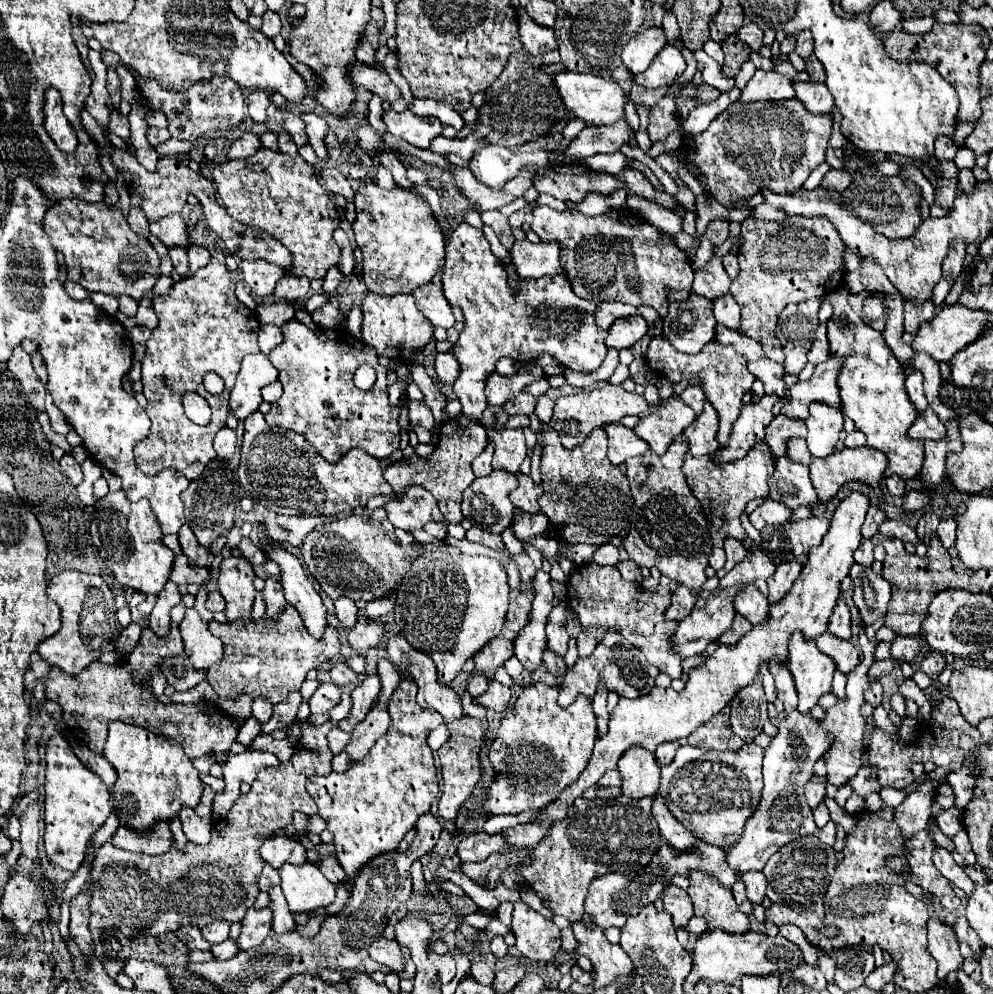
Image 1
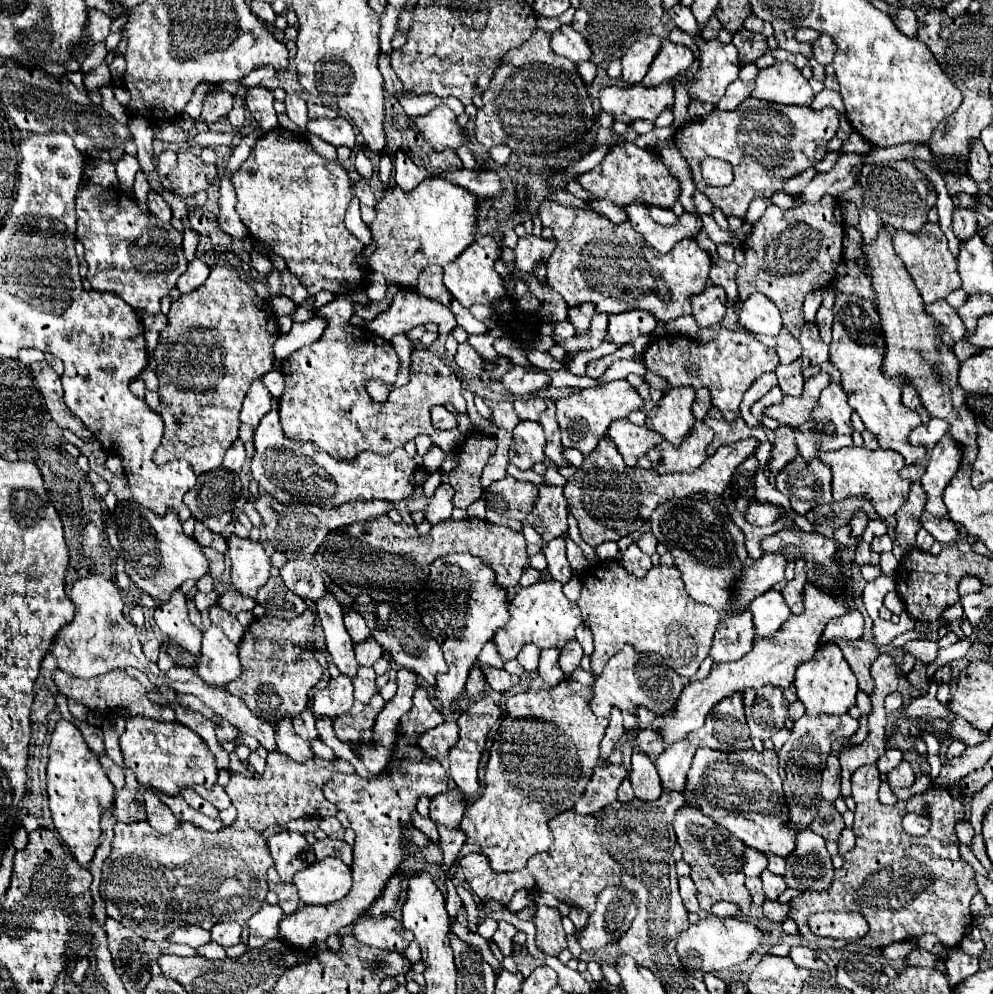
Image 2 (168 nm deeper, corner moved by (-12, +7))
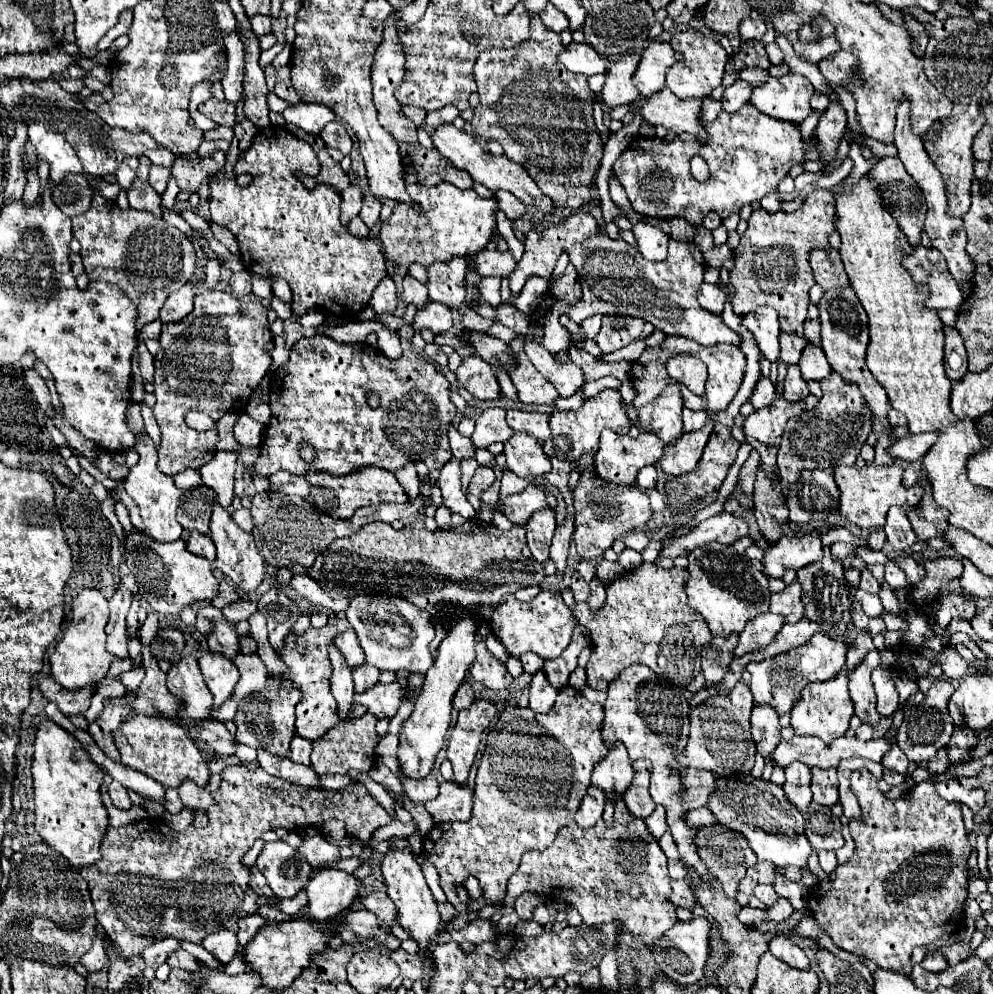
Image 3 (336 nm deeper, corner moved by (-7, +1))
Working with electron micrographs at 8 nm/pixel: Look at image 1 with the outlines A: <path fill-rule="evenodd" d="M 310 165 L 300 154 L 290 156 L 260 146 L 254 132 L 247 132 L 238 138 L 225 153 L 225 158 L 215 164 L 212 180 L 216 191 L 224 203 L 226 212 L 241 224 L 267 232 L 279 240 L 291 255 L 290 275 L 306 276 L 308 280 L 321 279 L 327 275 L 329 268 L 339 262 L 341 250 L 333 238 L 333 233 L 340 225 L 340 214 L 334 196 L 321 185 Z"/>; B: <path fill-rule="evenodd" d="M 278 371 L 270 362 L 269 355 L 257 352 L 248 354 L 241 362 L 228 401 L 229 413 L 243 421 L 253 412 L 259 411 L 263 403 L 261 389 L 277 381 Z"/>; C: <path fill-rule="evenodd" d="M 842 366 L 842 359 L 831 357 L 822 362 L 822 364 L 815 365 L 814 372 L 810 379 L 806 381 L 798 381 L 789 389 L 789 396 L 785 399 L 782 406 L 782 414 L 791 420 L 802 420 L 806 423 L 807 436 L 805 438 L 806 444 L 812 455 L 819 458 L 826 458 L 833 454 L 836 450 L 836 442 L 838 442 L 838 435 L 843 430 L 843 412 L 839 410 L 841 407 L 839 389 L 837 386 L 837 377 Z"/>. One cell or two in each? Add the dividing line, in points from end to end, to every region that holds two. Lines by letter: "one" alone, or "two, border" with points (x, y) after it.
A: two, border (260, 146), (252, 155), (247, 157), (225, 158)
B: one
C: two, border (838, 408), (821, 401), (814, 401), (808, 407), (809, 414), (806, 420)

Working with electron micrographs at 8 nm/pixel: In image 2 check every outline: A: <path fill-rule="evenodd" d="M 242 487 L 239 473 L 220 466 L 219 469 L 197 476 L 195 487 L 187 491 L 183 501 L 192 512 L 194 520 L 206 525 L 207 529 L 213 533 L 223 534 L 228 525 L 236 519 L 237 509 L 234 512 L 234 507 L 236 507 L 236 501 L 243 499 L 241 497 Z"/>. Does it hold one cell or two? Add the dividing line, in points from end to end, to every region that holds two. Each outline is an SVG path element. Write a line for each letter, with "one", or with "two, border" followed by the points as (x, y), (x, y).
A: one

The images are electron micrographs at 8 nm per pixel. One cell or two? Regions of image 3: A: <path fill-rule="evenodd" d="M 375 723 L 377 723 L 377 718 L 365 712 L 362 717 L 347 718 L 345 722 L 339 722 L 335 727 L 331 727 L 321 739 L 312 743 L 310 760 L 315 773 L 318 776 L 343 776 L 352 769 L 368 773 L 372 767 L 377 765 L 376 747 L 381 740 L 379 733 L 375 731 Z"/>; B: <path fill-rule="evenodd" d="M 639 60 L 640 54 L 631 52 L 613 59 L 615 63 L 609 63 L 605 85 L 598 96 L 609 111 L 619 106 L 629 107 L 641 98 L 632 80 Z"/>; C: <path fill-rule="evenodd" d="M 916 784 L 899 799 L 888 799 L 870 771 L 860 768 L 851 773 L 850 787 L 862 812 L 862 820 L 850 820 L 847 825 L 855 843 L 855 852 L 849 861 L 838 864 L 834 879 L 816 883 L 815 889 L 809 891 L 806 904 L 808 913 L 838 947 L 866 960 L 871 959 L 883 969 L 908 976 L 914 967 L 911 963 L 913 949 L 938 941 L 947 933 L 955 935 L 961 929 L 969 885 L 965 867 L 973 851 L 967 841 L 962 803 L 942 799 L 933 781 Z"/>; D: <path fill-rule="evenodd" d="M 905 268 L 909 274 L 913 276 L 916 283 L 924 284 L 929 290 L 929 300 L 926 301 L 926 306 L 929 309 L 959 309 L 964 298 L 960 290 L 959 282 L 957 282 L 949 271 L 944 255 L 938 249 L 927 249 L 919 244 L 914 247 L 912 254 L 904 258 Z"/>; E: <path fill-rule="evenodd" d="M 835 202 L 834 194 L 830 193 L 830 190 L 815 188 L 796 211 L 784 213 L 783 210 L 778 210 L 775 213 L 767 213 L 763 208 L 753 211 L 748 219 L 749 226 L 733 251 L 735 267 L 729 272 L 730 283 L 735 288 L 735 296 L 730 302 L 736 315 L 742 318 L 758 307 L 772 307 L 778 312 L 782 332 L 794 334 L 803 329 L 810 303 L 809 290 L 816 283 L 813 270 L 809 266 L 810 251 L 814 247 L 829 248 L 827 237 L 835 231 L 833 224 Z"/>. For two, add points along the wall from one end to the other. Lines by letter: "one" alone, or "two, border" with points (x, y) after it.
A: one
B: one
C: one
D: one
E: one

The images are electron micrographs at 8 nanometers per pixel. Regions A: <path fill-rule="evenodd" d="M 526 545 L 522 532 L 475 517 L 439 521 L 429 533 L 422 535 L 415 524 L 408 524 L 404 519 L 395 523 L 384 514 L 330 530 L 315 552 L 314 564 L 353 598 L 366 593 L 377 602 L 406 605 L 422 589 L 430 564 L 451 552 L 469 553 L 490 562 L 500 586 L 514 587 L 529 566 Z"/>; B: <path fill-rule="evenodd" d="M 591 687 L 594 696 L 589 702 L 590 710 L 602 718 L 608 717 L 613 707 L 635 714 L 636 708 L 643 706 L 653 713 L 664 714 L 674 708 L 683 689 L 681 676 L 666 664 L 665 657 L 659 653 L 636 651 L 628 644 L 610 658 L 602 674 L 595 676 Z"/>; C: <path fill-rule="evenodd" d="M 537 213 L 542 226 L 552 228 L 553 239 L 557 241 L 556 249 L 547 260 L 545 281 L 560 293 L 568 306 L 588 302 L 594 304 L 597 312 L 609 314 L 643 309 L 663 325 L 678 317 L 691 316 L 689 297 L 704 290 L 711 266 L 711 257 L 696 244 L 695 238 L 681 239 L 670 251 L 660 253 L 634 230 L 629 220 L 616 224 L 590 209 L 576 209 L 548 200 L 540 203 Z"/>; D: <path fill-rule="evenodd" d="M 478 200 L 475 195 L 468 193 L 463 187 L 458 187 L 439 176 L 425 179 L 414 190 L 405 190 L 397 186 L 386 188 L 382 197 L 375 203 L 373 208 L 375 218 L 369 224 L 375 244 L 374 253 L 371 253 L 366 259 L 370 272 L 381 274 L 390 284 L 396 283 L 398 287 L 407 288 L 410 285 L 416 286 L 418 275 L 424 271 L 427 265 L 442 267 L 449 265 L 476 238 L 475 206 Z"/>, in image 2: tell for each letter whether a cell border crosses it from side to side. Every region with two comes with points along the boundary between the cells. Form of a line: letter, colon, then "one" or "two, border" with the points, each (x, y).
A: one
B: one
C: one
D: one

